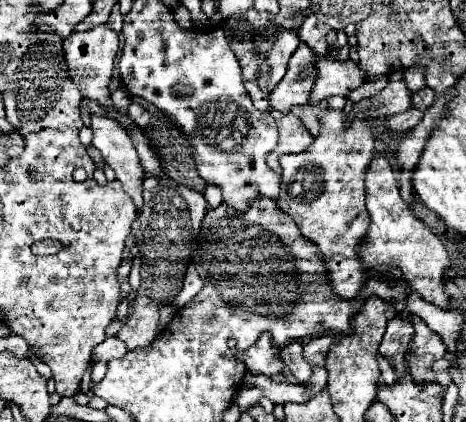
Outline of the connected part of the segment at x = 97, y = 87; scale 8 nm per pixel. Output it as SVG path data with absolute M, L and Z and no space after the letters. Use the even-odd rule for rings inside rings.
M105 24L97 26L97 28L91 28L87 32L73 32L69 38L63 40L63 50L65 50L65 58L67 58L69 76L81 88L81 94L85 98L97 100L101 106L105 106L109 110L111 116L117 116L123 122L133 124L133 120L127 116L127 112L117 112L111 106L111 100L109 100L109 88L107 86L109 86L109 80L111 80L115 56L119 52L119 38L117 38L117 34L109 26L105 26Z

